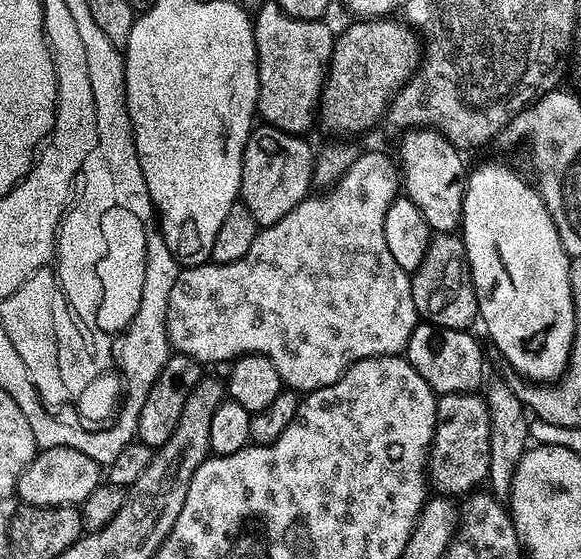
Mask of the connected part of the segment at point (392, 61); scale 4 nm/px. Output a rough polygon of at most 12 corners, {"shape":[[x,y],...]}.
{"shape":[[396,17],[333,40],[319,122],[353,136],[386,117],[422,64]]}

